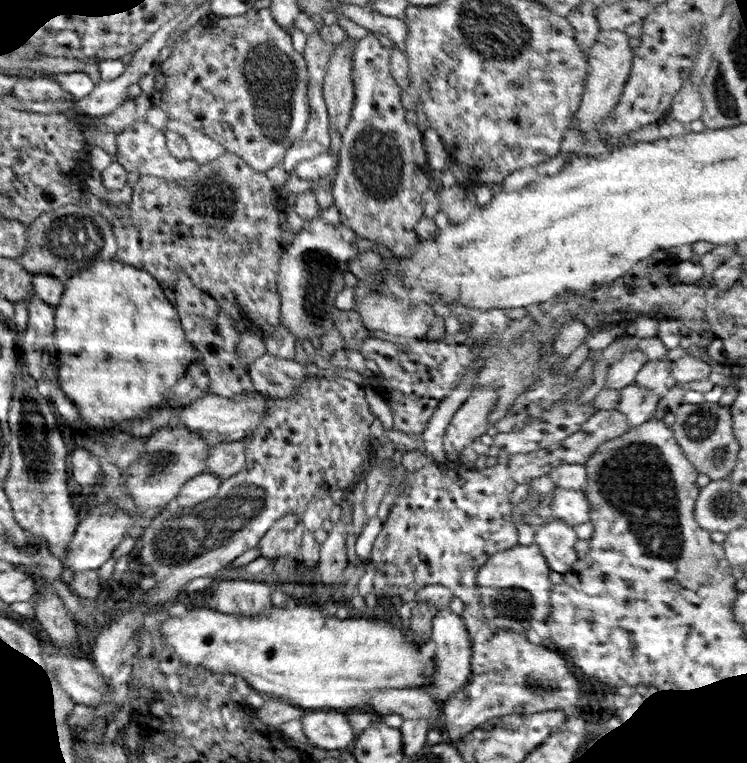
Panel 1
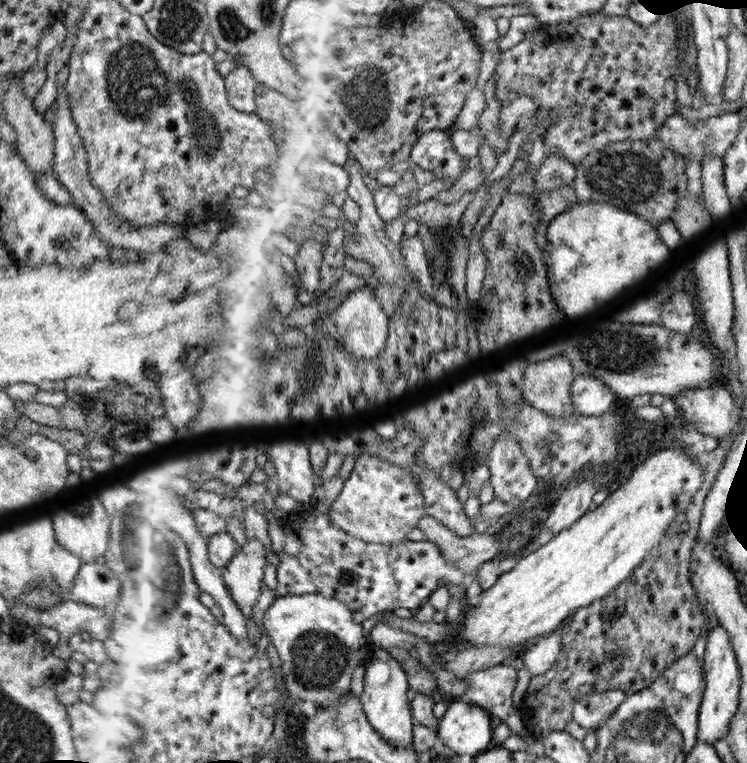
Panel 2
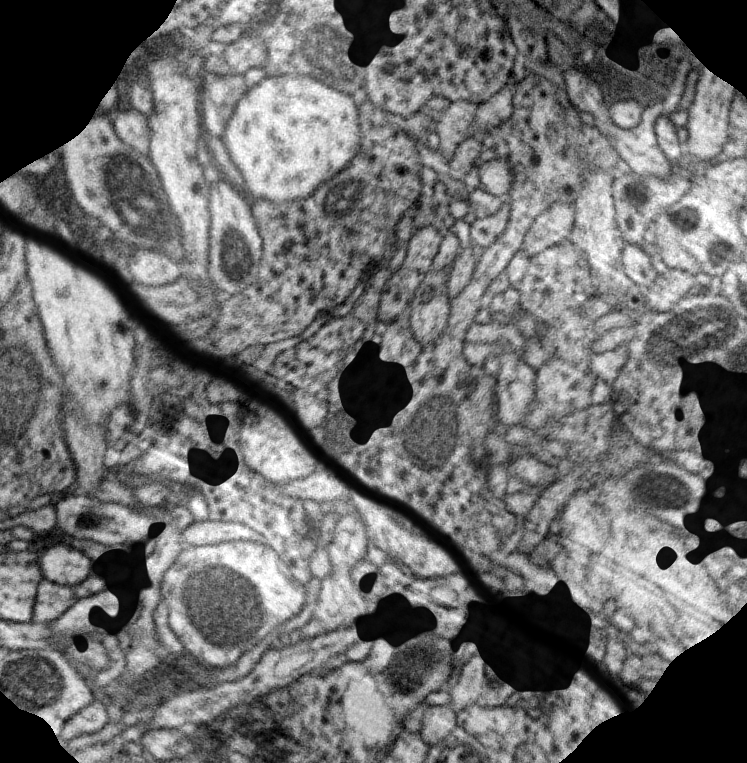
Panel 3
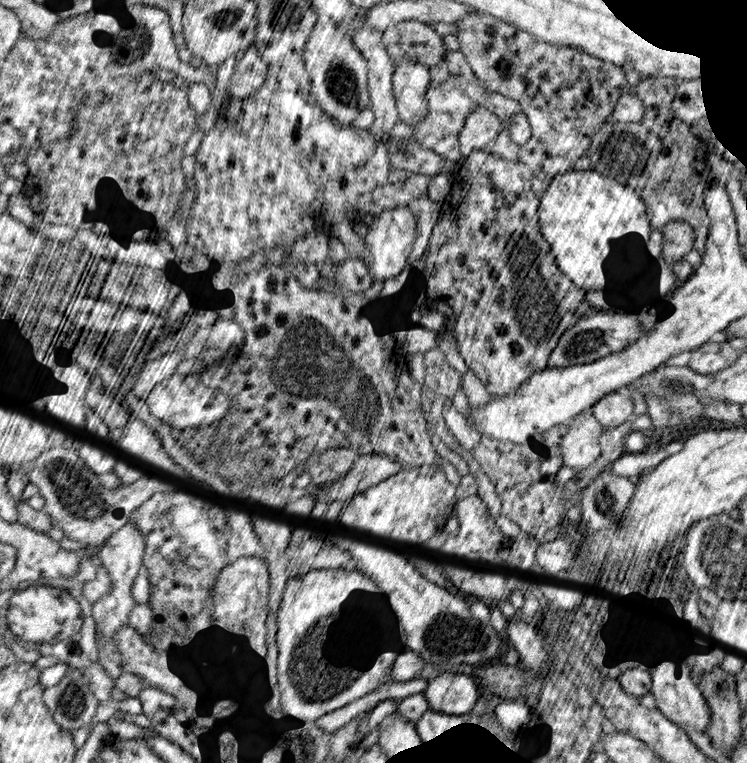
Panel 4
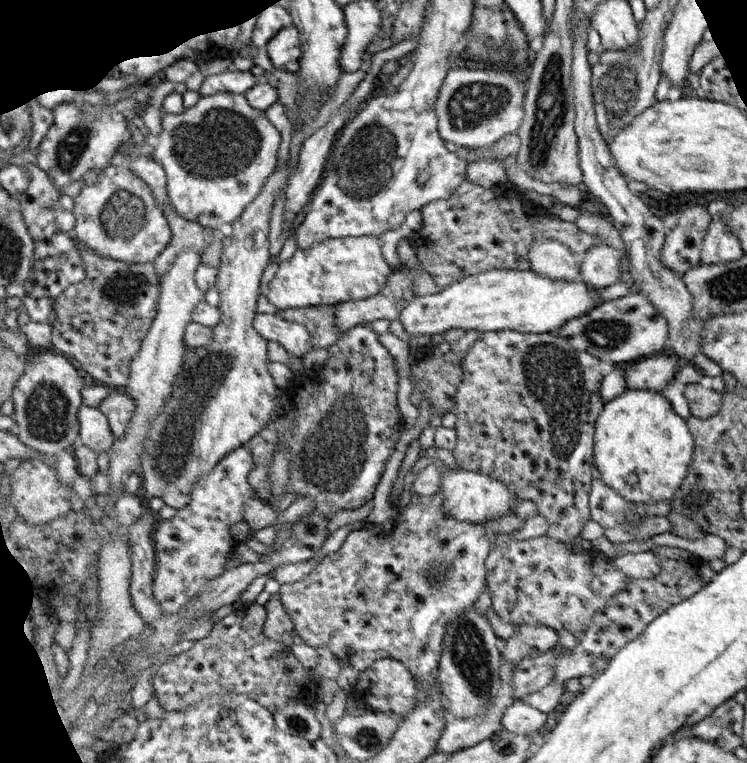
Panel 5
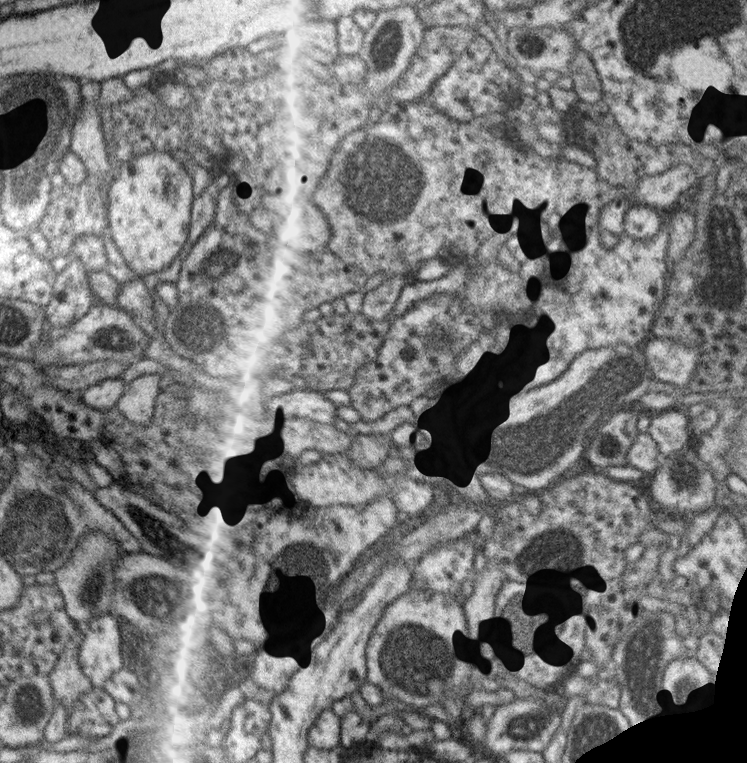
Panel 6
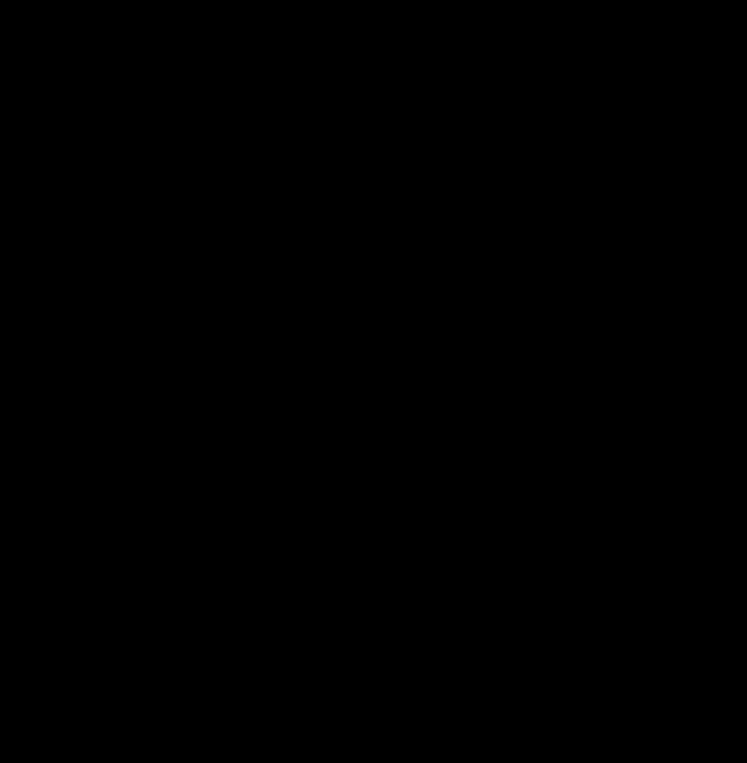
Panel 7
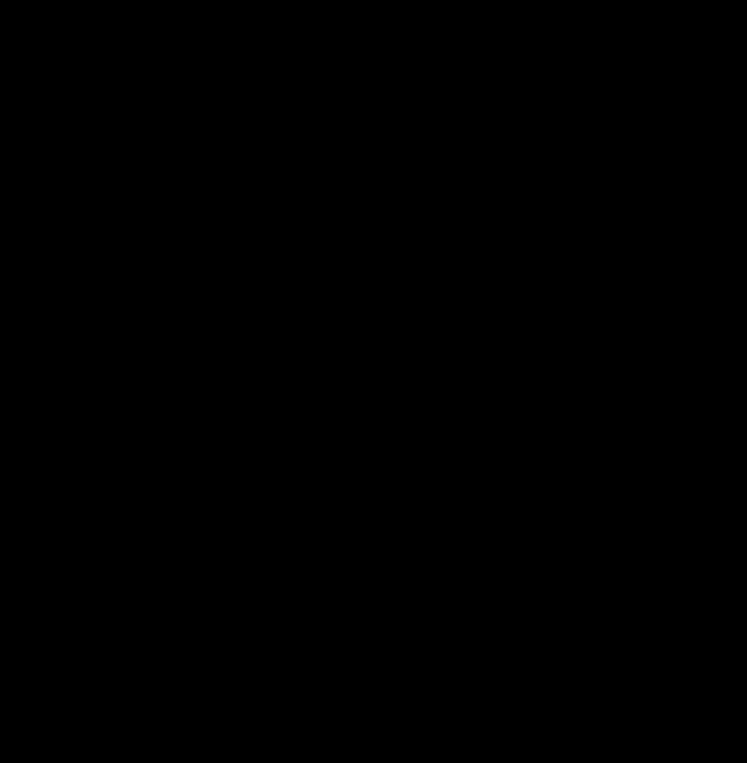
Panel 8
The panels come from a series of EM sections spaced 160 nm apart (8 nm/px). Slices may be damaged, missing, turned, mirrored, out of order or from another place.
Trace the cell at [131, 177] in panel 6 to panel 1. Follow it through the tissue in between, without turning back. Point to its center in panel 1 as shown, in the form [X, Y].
[119, 340]

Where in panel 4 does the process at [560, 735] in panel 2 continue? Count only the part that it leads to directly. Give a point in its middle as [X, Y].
[625, 750]

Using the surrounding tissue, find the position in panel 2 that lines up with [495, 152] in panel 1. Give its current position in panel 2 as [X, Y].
[183, 205]

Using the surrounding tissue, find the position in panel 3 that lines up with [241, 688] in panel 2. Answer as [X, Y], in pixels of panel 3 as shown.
[278, 688]

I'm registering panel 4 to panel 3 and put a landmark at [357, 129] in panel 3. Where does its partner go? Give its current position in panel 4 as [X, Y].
[555, 187]

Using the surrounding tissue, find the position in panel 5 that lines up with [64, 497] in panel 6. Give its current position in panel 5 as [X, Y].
[592, 159]

